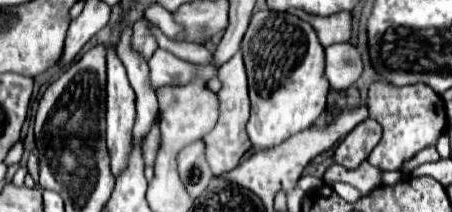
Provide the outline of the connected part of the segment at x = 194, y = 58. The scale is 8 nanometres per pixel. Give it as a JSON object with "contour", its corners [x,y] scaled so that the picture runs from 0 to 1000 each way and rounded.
{"contour":[[[347,123],[334,132],[338,170],[347,179],[352,226],[365,226],[392,269],[431,302],[467,302],[471,297],[471,255],[449,212],[398,203],[381,193]]]}

